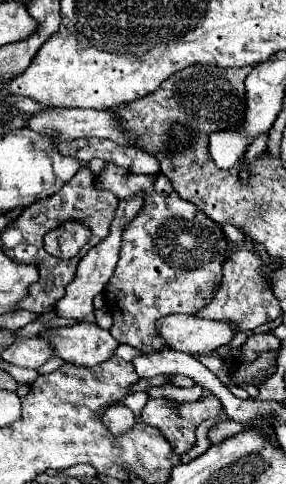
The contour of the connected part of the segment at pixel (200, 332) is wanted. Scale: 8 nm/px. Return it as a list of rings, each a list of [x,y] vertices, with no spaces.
[[[173,314],[169,318],[161,318],[161,322],[157,322],[157,330],[173,350],[199,356],[227,346],[237,334],[237,324]]]

